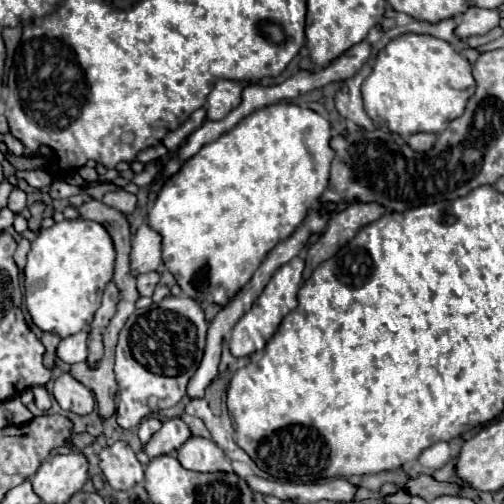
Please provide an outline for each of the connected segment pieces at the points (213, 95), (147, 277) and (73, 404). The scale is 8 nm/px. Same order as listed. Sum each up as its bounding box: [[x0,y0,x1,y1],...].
[[207,79,243,121],[137,271,159,297],[53,373,95,415]]

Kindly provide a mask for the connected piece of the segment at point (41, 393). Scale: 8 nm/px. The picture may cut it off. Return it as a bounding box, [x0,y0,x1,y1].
[33,387,52,412]

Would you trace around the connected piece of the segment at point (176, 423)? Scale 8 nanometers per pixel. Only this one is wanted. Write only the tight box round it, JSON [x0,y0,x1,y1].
[143,419,191,457]

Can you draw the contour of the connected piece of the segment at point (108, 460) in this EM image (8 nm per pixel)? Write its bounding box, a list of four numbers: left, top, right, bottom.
[99,441,145,491]

